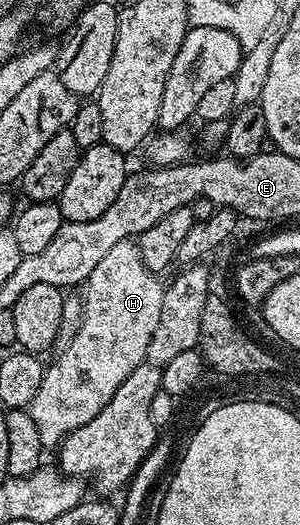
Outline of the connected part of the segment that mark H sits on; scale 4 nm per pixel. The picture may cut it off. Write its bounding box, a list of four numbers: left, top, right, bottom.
[29,240,164,447]

